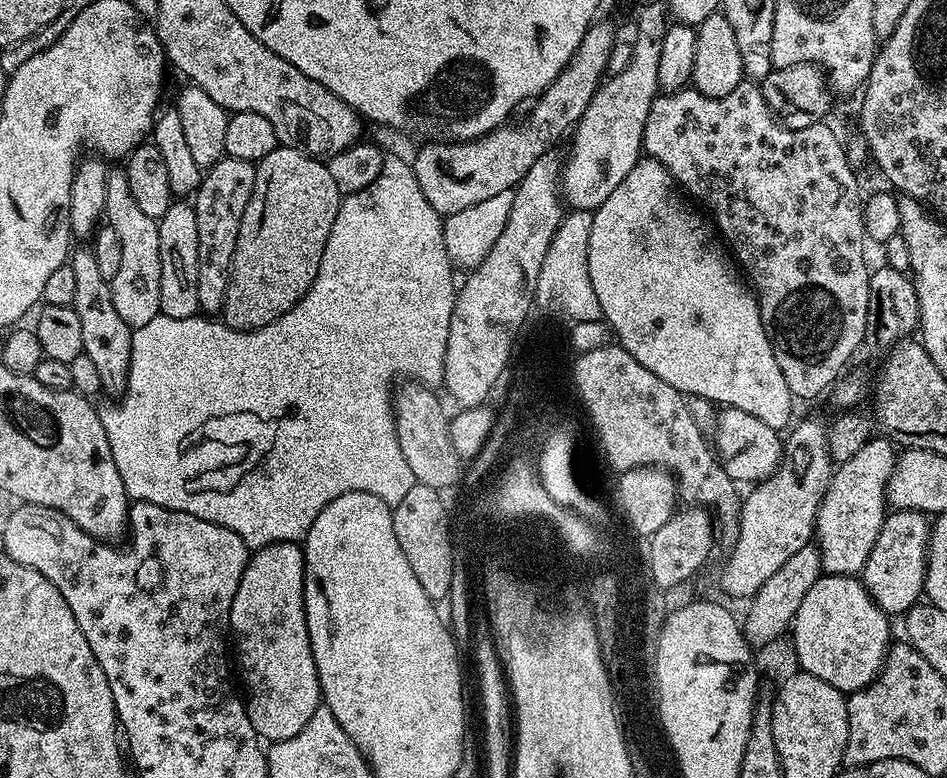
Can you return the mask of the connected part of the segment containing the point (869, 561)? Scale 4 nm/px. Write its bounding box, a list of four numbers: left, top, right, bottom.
[862,510,930,617]

